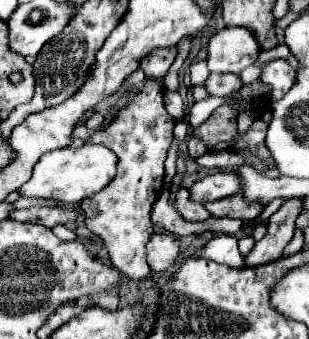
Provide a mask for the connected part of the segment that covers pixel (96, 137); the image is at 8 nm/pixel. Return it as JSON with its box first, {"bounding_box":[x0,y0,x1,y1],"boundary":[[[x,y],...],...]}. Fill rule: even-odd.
{"bounding_box":[80,81,176,279],"boundary":[[[146,81],[144,89],[136,93],[126,107],[116,111],[116,115],[108,125],[98,129],[86,141],[86,143],[100,143],[110,151],[114,151],[118,157],[118,171],[116,177],[102,191],[80,201],[80,209],[84,213],[84,225],[92,235],[102,239],[104,247],[108,249],[112,265],[132,279],[144,279],[150,273],[150,267],[146,263],[146,241],[150,237],[150,209],[164,185],[164,161],[166,161],[166,151],[172,143],[174,123],[176,123],[174,117],[170,117],[164,107],[164,87],[158,81]]]}

